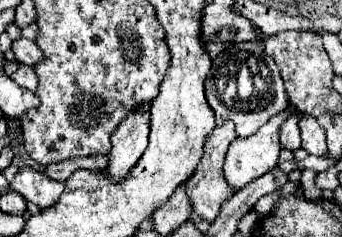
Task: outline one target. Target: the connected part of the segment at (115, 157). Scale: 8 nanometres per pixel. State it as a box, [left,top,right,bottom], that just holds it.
[108,111,150,179]

